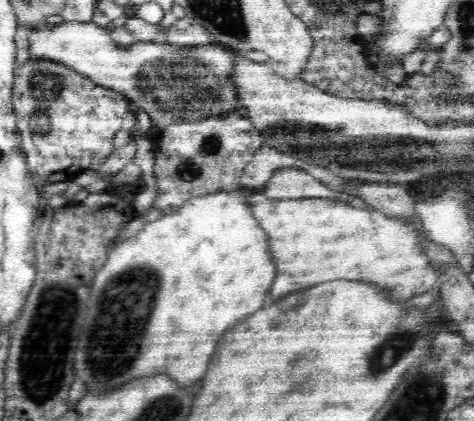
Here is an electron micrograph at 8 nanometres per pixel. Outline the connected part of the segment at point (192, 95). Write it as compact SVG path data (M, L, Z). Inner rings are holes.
M62 22L57 25L36 25L28 36L30 58L47 60L63 64L80 74L91 78L100 86L117 90L130 102L134 110L142 108L148 113L154 126L164 129L174 123L201 121L210 115L228 115L236 113L235 107L241 106L237 100L235 86L231 81L233 71L233 53L229 48L214 43L206 46L174 46L154 42L138 42L130 47L118 47L112 41L111 30L90 22Z

